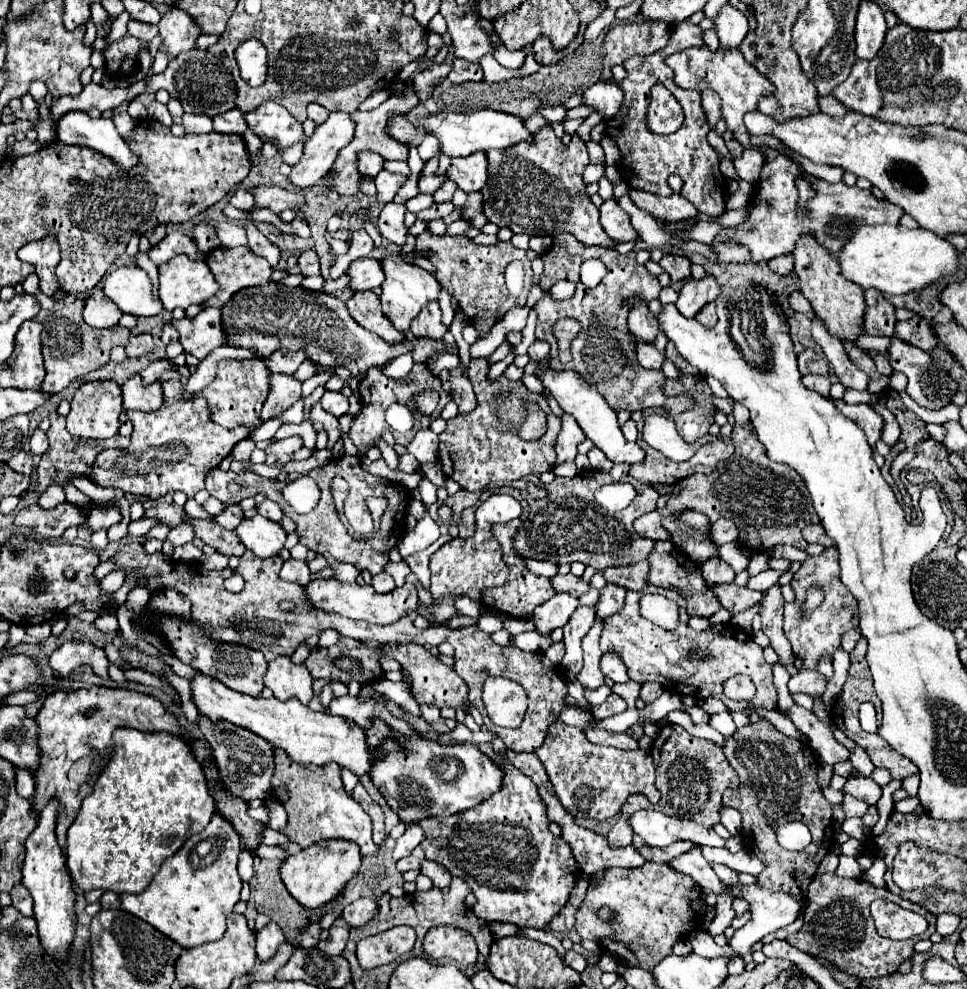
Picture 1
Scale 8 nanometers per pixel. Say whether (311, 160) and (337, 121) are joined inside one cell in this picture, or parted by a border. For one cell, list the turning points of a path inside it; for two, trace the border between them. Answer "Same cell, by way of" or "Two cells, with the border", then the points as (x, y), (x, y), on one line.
Same cell, by way of (323, 139)

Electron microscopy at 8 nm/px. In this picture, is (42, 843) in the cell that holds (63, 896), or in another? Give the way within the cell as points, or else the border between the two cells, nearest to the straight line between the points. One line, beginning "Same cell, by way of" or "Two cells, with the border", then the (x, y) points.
Same cell, by way of (51, 893)

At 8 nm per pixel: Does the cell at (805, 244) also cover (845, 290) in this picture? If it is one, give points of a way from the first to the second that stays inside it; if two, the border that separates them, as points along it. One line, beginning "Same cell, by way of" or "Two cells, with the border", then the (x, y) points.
Same cell, by way of (817, 263), (835, 292)

